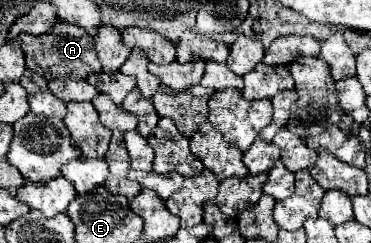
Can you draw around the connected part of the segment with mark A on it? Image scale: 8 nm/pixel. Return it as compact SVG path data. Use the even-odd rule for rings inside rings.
M58 20L52 26L52 30L48 30L44 36L20 34L20 46L26 56L26 68L32 72L40 72L40 76L44 76L46 80L56 80L56 78L84 80L88 74L102 70L92 36L88 36L88 32L84 32L80 26L62 20Z

